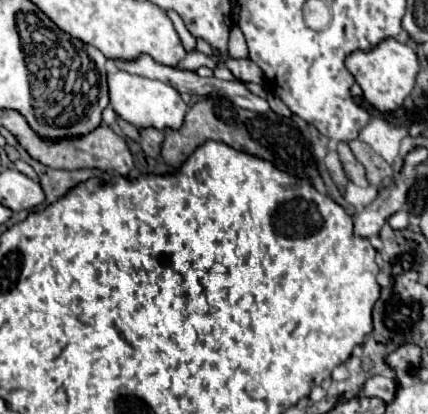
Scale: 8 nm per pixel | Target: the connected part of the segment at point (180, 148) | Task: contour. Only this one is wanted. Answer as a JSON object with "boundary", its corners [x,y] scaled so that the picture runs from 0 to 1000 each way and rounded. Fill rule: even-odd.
{"boundary":[[[498,232],[498,237],[479,237],[479,242],[456,246],[437,271],[423,314],[386,314],[376,382],[395,401],[418,406],[428,396],[428,386],[460,353],[470,353],[484,338],[516,338],[549,362],[619,382],[619,386],[638,391],[652,411],[675,415],[675,420],[699,425],[699,430],[731,435],[745,420],[727,343],[722,343],[722,333],[708,329],[708,319],[694,309],[694,300],[680,285],[661,285],[633,266],[619,275],[563,266],[558,256],[544,256],[544,246],[535,246],[530,237],[516,237],[516,232]]]}

